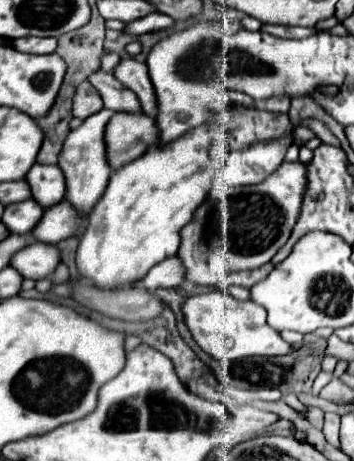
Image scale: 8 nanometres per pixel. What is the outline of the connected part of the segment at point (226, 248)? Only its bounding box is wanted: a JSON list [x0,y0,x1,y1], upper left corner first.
[178,162,306,288]

